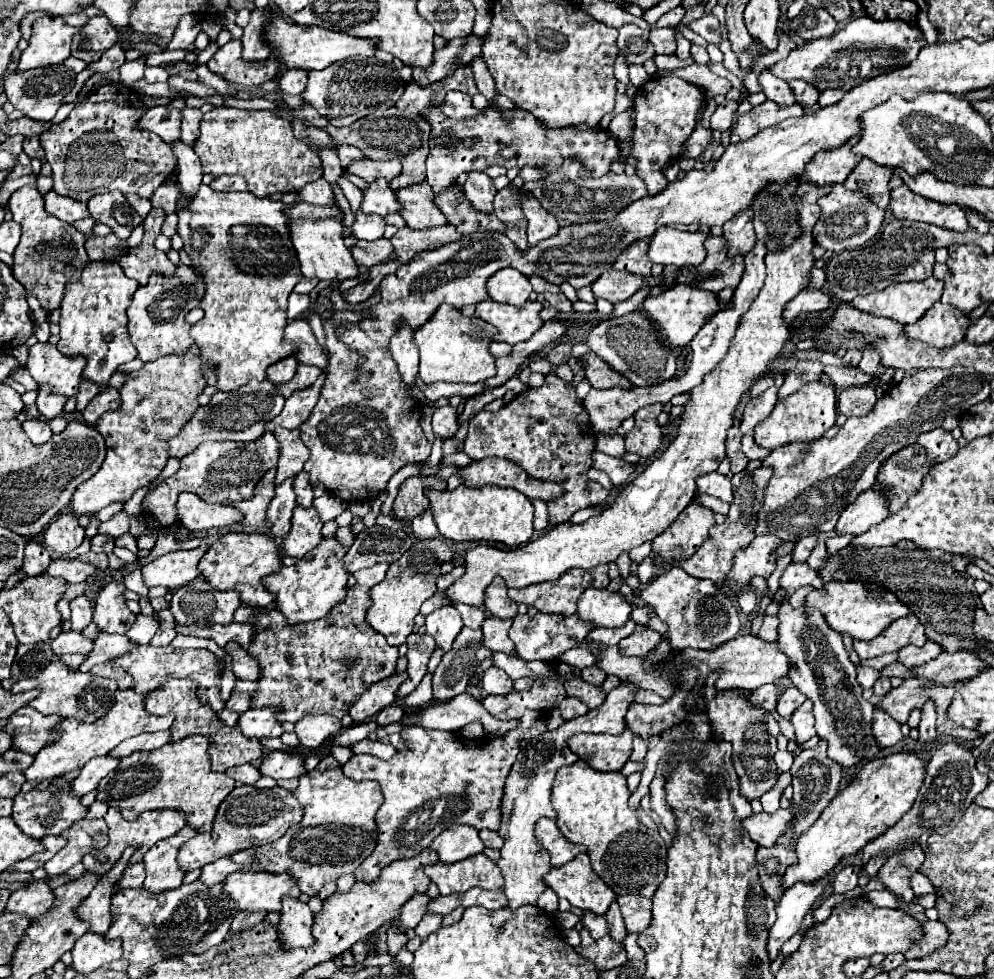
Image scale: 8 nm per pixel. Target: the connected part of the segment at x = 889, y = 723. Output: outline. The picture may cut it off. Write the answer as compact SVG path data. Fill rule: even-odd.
M874 711L872 733L874 733L874 737L876 737L876 741L878 741L880 747L892 747L892 745L896 745L902 739L900 723L896 723L884 711Z

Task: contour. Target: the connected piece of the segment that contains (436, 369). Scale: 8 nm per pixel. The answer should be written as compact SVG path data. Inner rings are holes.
M442 305L442 309L436 311L436 317L432 317L432 321L428 321L428 325L422 325L414 333L414 345L418 347L418 353L420 353L420 379L426 385L432 385L436 381L478 383L478 381L492 377L496 373L496 369L494 369L494 357L488 351L488 343L494 337L494 333L496 333L496 329L492 325L488 325L486 321L478 319L476 315L466 317L458 309L452 309L450 305Z

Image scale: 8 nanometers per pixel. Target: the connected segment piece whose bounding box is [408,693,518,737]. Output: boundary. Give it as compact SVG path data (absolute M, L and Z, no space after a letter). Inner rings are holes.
M460 693L448 703L430 703L428 707L422 707L416 715L410 715L412 723L420 723L422 727L428 729L442 729L442 731L452 731L456 733L462 729L466 723L480 721L484 725L484 735L500 737L512 731L512 727L518 725L518 719L512 721L500 721L492 717L480 701L476 701L468 693Z

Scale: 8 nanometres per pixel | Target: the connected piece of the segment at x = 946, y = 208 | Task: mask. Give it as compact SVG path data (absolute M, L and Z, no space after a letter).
M908 185L896 187L890 193L890 209L896 219L910 219L910 221L926 221L932 225L940 225L952 231L968 231L968 219L962 207L958 205L944 205L920 197L908 189Z

